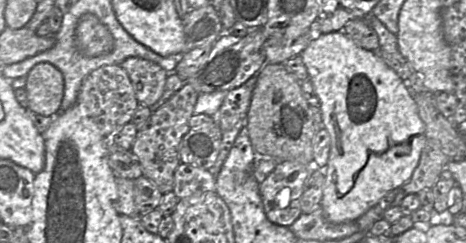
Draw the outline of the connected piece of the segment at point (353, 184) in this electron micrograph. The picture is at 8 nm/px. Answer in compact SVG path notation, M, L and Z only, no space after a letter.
M342 31L321 34L308 44L300 56L319 98L322 122L331 141L328 163L323 169L325 184L321 208L329 222L352 221L411 178L427 141L425 125L418 114L416 101L409 93L409 80L401 80L379 56L358 47Z

